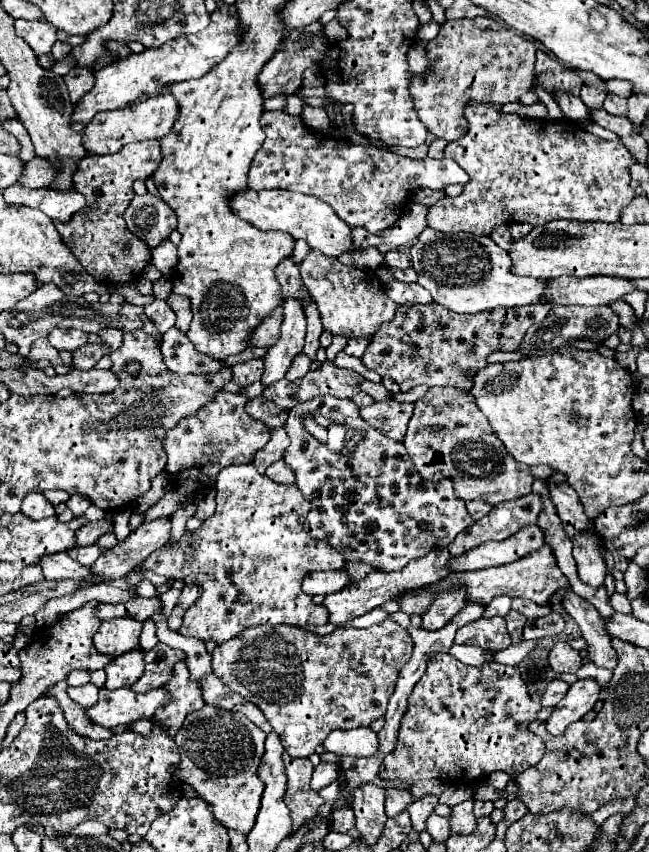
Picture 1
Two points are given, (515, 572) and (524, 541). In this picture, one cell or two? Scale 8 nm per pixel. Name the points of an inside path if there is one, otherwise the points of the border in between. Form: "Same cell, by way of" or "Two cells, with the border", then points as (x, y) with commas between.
Two cells, with the border (451, 572), (479, 571), (490, 567), (509, 565), (514, 563), (514, 561), (518, 561), (518, 559), (523, 559), (532, 551), (537, 551), (545, 544)

